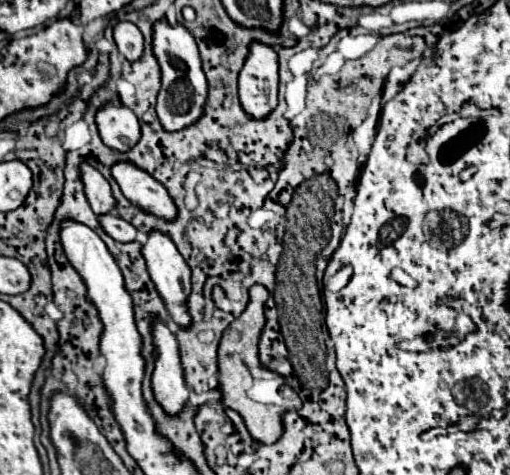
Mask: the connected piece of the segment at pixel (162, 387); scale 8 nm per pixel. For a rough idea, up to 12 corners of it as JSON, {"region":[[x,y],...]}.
{"region":[[162,321],[152,333],[158,351],[152,389],[166,413],[188,401],[176,337]]}

